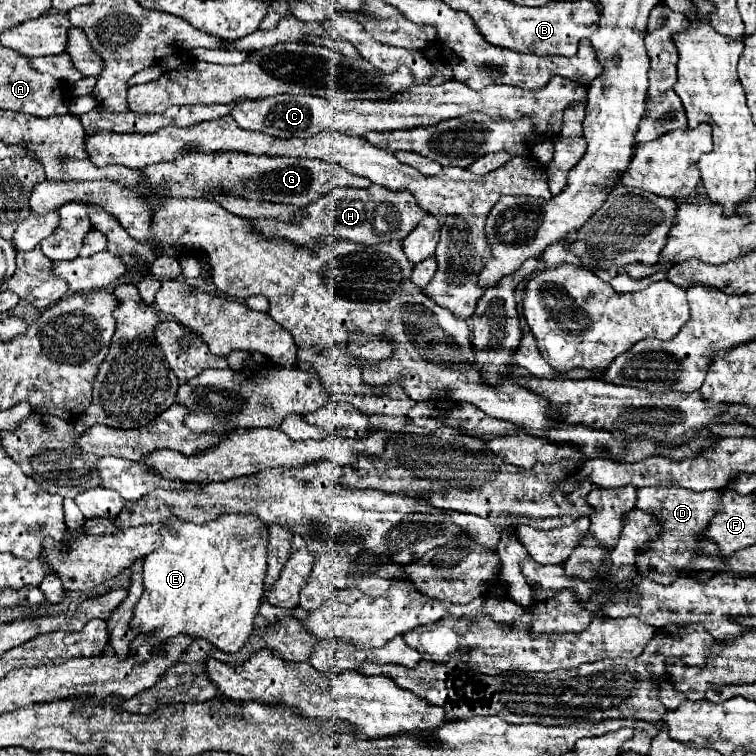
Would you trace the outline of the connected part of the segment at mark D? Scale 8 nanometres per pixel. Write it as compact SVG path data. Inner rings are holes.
M642 487L636 491L636 509L650 513L654 519L662 523L660 535L644 545L644 549L636 555L636 571L646 573L650 571L680 571L684 569L694 555L696 549L702 549L704 555L720 557L718 547L710 541L696 541L696 531L704 531L708 521L720 509L718 491L680 491L680 487Z

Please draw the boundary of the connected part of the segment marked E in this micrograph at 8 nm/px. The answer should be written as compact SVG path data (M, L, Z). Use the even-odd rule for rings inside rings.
M220 515L220 519L208 525L182 523L172 519L168 525L164 525L162 545L144 559L144 595L138 601L130 621L130 629L140 635L150 635L146 643L136 647L136 661L144 663L152 653L162 655L164 643L176 635L206 639L224 653L240 651L252 633L252 623L258 615L258 607L264 595L264 577L268 569L266 545L268 531L252 515ZM170 527L176 529L178 535L170 535Z

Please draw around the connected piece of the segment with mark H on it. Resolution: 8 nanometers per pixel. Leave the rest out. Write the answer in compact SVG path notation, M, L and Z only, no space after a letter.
M370 185L368 189L342 187L330 191L316 203L310 203L304 209L300 221L296 223L276 223L276 219L258 219L252 223L264 235L284 237L294 245L312 247L318 239L326 235L338 239L352 239L358 243L386 243L392 239L402 241L424 215L426 211L418 207L416 199L408 191L388 191L380 185Z

